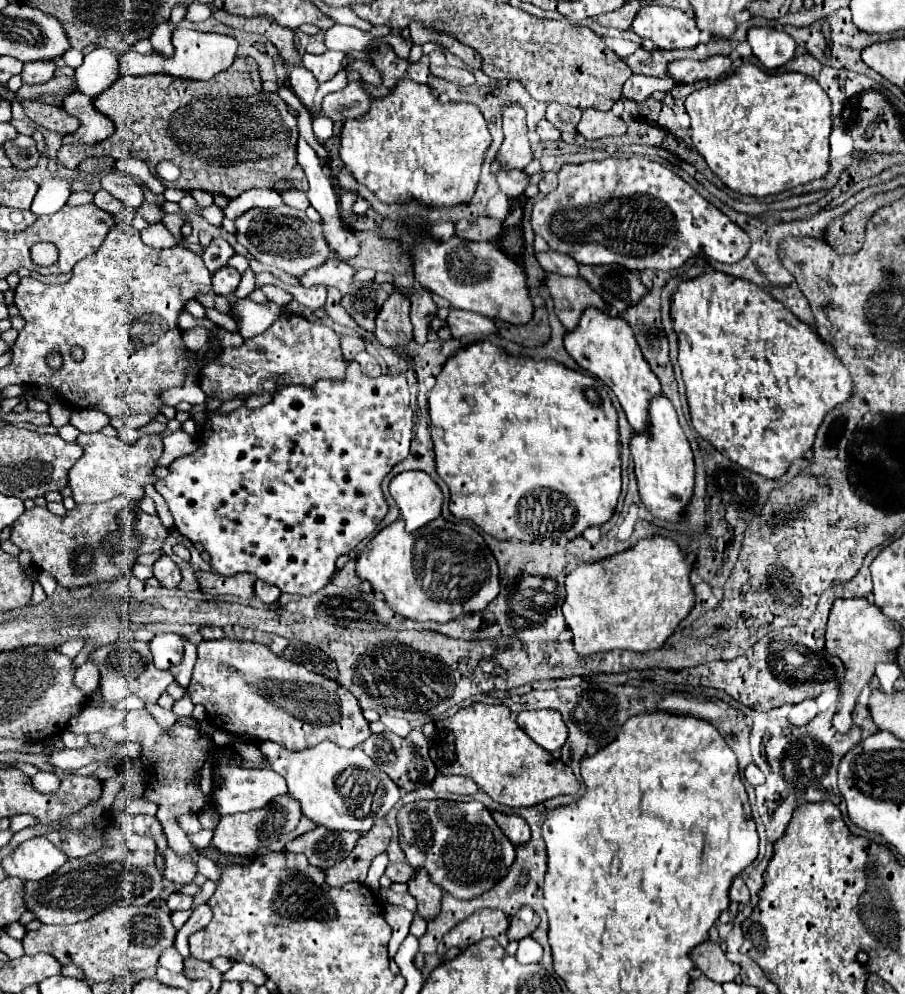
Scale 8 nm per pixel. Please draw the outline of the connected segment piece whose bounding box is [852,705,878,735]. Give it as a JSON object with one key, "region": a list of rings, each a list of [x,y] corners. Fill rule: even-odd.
{"region":[[[856,705],[854,713],[852,713],[852,719],[854,719],[854,723],[856,723],[866,735],[878,731],[876,725],[874,725],[874,721],[872,721],[872,717],[870,717],[870,713],[868,713],[868,709],[866,709],[864,705]]]}

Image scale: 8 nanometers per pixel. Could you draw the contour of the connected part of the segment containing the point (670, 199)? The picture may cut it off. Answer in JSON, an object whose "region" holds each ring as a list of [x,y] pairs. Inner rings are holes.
{"region":[[[608,157],[580,165],[566,163],[558,171],[558,187],[540,199],[532,211],[532,229],[544,237],[550,249],[560,251],[584,265],[618,263],[632,271],[680,267],[688,257],[704,253],[720,263],[736,263],[750,249],[750,237],[722,211],[708,203],[696,189],[664,165],[638,157]]]}

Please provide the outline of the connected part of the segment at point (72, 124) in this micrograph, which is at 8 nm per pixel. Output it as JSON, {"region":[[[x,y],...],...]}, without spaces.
{"region":[[[22,101],[24,113],[38,123],[40,127],[60,133],[60,135],[72,135],[78,131],[80,121],[70,115],[64,107],[54,107],[54,105],[46,105],[40,101]]]}

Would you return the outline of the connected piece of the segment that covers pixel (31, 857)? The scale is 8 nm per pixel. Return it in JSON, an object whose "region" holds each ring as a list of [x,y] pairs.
{"region":[[[38,835],[20,843],[8,857],[4,857],[2,867],[10,877],[18,877],[22,881],[40,881],[66,861],[68,857],[52,841]]]}

